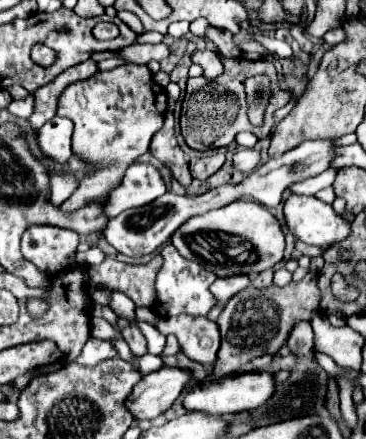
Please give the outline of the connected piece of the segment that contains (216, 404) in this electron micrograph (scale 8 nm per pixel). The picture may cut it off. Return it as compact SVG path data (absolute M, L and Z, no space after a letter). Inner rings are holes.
M261 371L261 373L241 373L241 375L233 375L233 377L225 377L219 379L215 383L209 385L197 385L193 387L183 405L189 411L205 411L209 415L233 415L233 413L241 413L241 411L253 411L257 407L261 407L263 403L267 403L273 393L277 389L277 381L273 373Z

